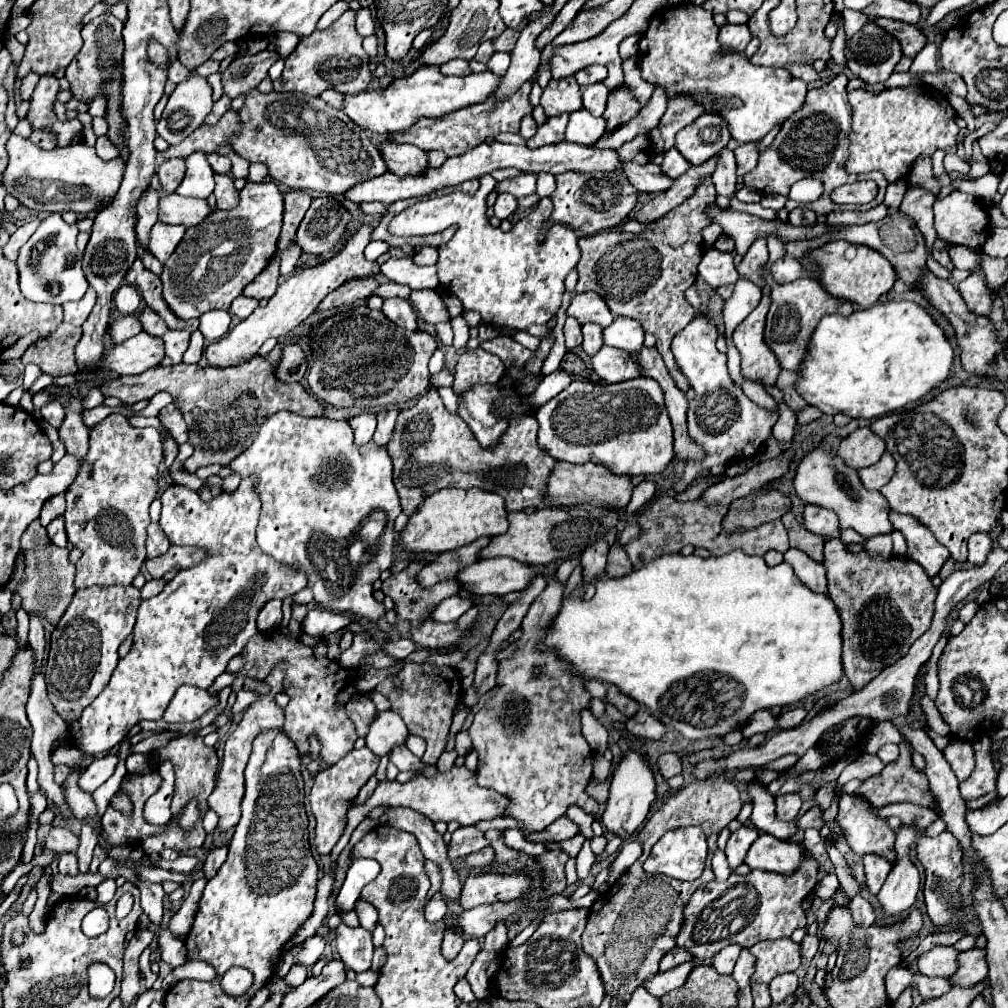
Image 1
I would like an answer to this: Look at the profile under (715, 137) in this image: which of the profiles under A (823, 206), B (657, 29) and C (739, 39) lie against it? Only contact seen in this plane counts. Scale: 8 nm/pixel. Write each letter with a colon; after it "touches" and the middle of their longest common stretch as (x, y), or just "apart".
A: apart
B: touches (722, 118)
C: apart

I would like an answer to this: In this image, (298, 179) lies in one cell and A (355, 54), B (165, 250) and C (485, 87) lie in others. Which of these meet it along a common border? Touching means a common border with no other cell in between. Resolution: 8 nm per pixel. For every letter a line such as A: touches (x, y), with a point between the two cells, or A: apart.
A: touches (296, 92)
B: apart
C: touches (352, 121)

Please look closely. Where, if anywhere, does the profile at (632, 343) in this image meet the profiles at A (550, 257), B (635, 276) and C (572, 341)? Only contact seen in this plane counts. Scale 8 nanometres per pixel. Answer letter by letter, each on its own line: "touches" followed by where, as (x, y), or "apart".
A: apart
B: touches (633, 319)
C: apart

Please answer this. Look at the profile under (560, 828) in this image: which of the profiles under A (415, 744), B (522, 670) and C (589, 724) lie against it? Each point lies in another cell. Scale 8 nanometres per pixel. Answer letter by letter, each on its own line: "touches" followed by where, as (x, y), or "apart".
A: apart
B: touches (546, 827)
C: apart

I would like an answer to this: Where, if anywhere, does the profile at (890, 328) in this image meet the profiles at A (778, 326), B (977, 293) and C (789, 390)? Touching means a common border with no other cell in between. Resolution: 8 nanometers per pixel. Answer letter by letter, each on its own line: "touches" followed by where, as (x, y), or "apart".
A: touches (816, 327)
B: apart
C: touches (797, 390)

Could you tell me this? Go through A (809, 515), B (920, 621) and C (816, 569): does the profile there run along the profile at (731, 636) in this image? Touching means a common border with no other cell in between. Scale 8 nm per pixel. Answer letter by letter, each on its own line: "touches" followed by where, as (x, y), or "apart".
A: apart
B: touches (841, 633)
C: touches (802, 581)

